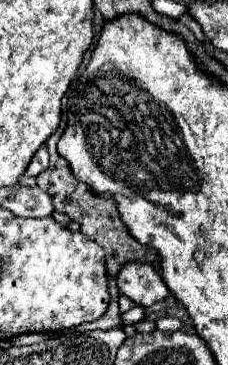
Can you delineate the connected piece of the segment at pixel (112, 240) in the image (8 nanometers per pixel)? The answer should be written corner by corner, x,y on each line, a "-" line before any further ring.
50,167
50,169
42,171
42,175
38,175
38,187
42,187
54,199
56,211
70,215
72,221
80,223
80,231
88,239
96,241
106,251
106,265
112,275
116,275
118,267
120,267
120,247
124,247
122,255
126,255
130,259
134,259
136,251
142,249
142,245
128,233
128,227
122,223
118,209
116,209
116,201
112,197
100,197
98,193
90,191
82,181
78,181
72,175
72,171
68,167
64,167
64,169

